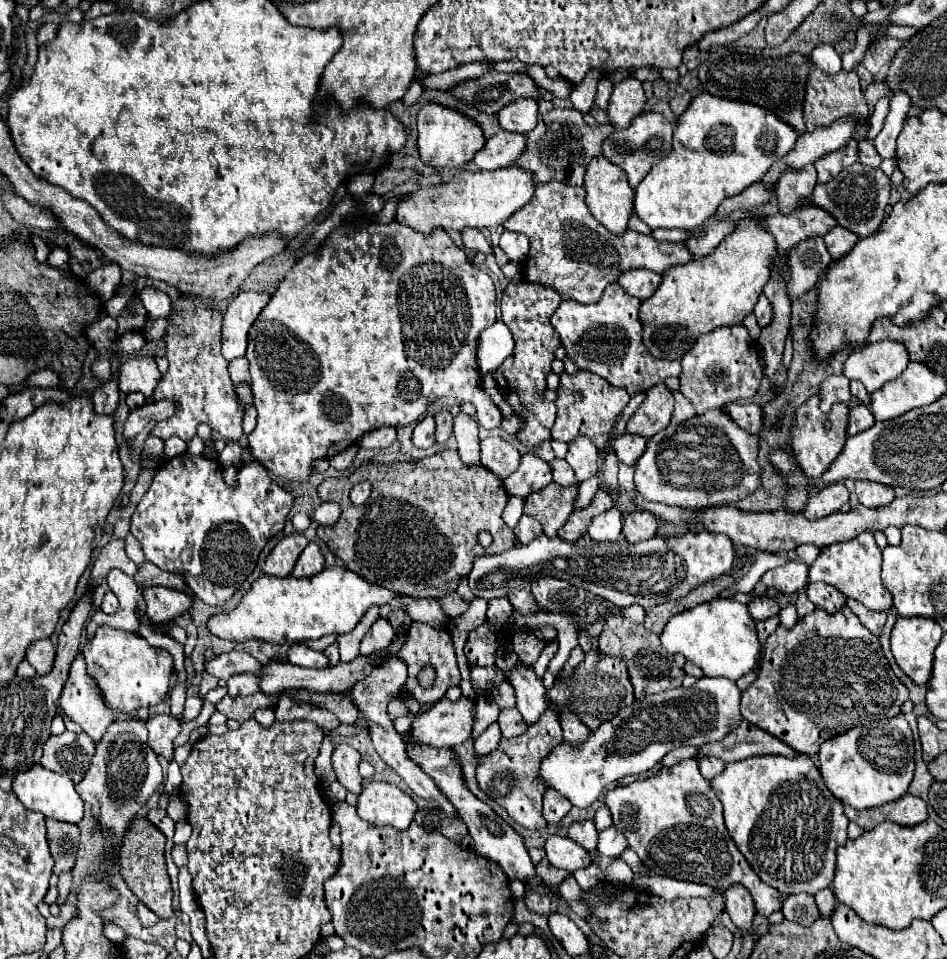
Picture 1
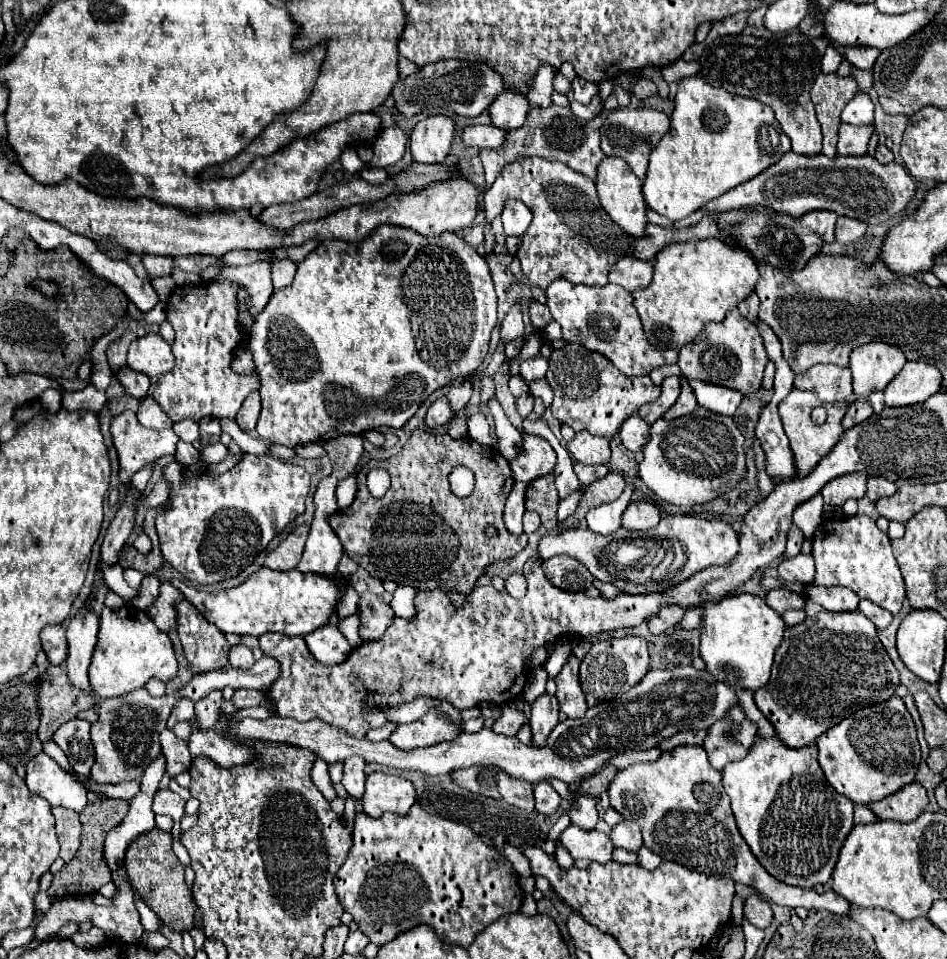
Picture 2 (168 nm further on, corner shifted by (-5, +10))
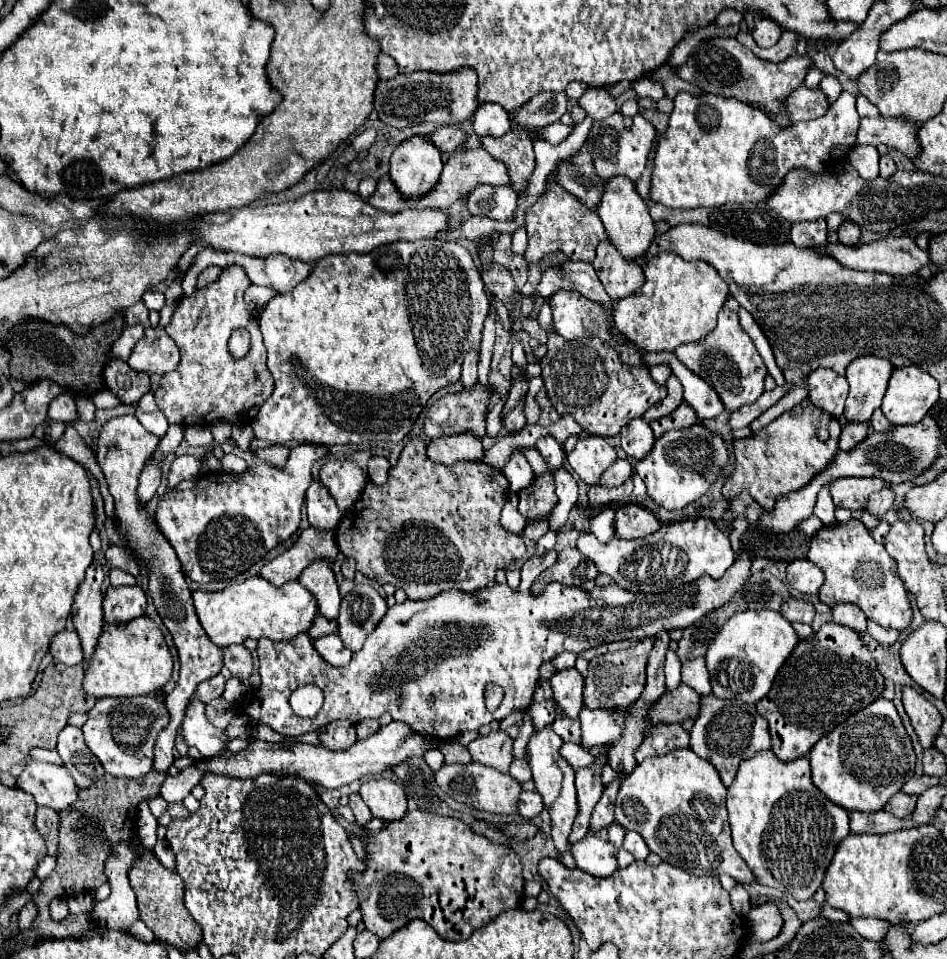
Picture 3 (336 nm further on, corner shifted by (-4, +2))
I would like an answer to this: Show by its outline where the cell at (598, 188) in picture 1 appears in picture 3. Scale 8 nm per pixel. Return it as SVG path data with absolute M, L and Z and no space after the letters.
M616 177L608 181L608 187L604 187L604 195L598 207L598 215L606 227L608 239L612 241L612 245L624 255L624 259L640 259L644 257L644 253L648 251L656 229L654 229L654 221L648 213L648 207L644 205L642 197L636 193L636 187L630 179L624 177Z

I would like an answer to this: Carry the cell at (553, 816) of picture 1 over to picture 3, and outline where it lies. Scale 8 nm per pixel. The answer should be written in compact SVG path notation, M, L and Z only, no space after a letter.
M522 791L518 797L518 813L522 817L536 817L540 811L544 809L540 795L536 795L536 791Z

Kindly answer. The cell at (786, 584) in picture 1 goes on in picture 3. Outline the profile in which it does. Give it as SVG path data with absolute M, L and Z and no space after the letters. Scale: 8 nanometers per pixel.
M808 559L788 563L786 573L788 573L788 585L806 595L818 595L824 583L824 573Z

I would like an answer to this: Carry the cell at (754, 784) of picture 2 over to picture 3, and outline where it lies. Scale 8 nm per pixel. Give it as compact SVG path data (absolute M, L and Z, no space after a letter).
M768 749L754 755L754 759L746 759L744 763L740 763L738 775L728 787L728 819L736 851L748 863L758 883L782 891L792 891L792 897L796 897L798 901L810 899L816 893L816 889L822 885L824 871L832 861L836 845L850 833L848 811L836 807L822 791L818 791L810 775L812 773L808 757L782 763Z

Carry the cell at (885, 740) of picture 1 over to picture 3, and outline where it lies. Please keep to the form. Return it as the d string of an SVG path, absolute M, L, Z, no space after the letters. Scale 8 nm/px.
M876 699L862 711L850 715L808 753L812 783L846 811L876 813L914 775L916 755L912 741L892 701Z

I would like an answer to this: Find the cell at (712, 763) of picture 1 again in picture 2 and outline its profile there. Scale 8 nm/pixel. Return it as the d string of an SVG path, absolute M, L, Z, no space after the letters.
M735 705L725 719L719 719L713 723L713 727L707 731L707 739L703 743L703 749L709 755L709 763L721 771L731 761L741 761L749 747L753 745L757 735L757 727L753 723L747 723L745 715L741 715L741 709Z

